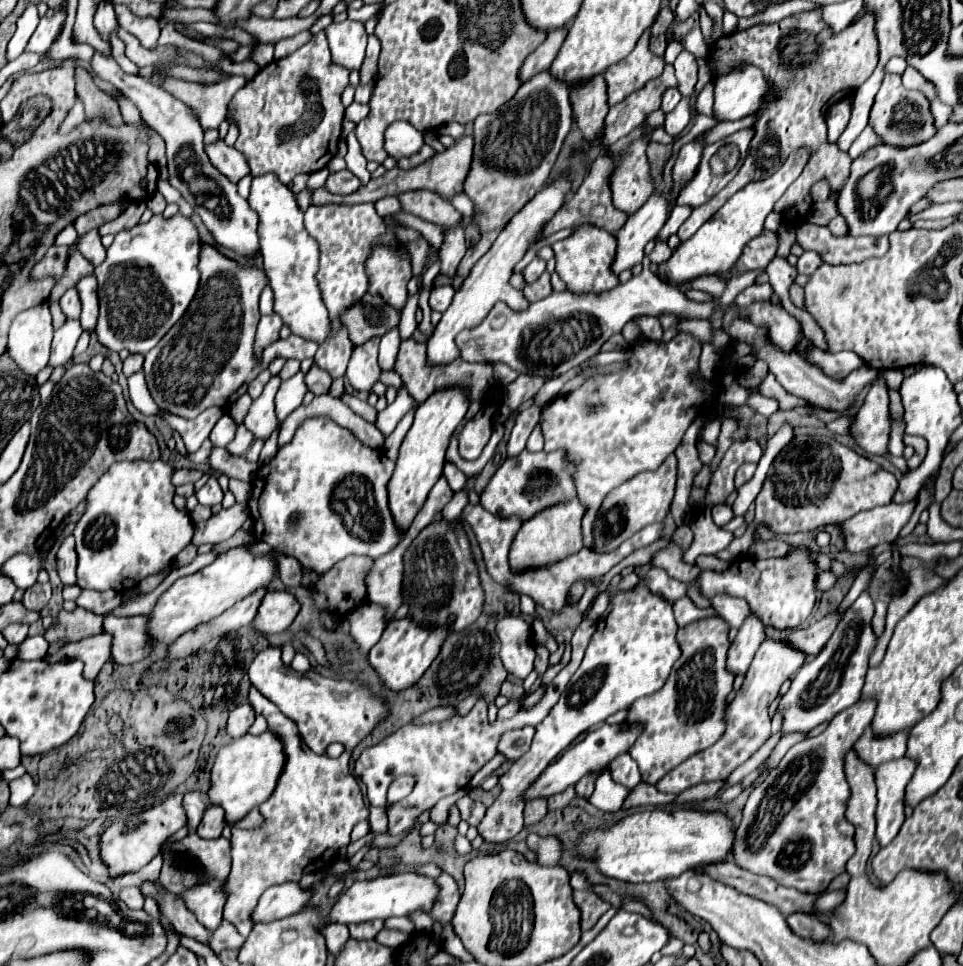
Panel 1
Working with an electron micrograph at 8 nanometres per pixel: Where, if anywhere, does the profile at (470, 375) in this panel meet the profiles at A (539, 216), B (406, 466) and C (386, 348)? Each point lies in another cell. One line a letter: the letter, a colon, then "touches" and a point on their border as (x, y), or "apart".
A: touches (436, 366)
B: touches (449, 387)
C: touches (397, 355)

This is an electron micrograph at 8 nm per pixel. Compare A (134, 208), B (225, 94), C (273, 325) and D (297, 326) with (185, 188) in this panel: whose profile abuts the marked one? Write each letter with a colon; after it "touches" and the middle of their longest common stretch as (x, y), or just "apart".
A: apart
B: touches (175, 96)
C: apart
D: touches (257, 223)

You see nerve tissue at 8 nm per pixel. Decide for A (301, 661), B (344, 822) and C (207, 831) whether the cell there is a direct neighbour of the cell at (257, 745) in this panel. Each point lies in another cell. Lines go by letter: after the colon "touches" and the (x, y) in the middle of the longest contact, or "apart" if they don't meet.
A: apart
B: touches (281, 765)
C: touches (221, 808)

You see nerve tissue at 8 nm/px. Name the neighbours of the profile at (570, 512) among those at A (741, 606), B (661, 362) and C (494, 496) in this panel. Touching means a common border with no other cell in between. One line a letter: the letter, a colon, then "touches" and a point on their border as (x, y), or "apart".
A: apart
B: touches (581, 521)
C: touches (549, 507)

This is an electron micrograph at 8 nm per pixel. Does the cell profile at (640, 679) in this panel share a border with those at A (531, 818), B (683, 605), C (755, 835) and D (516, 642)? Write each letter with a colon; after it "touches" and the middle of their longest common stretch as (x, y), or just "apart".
A: touches (523, 813)
B: touches (674, 616)
C: apart
D: apart

